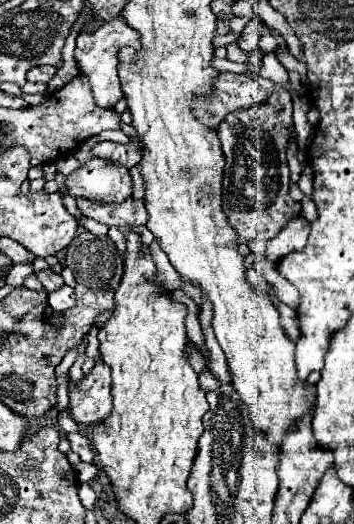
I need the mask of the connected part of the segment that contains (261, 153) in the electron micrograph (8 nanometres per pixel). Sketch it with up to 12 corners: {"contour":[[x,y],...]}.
{"contour":[[291,93],[229,113],[221,201],[239,239],[301,217],[285,159]]}

